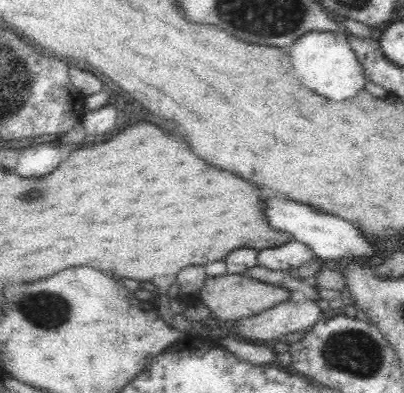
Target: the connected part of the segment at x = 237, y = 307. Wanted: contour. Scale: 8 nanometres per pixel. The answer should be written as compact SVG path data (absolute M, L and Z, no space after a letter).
M227 273L216 277L208 276L200 289L198 300L212 312L216 319L226 323L240 322L240 320L258 316L264 310L270 310L282 302L288 302L291 300L291 295L287 288L250 279L244 274Z

